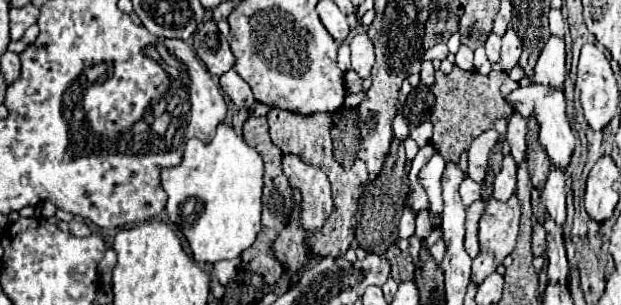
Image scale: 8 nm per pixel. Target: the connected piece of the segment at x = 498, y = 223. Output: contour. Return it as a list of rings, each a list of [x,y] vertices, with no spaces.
[[[511,196],[511,200],[507,202],[499,202],[495,198],[491,198],[485,206],[485,212],[483,216],[479,218],[479,254],[477,258],[473,258],[473,282],[479,286],[489,274],[493,274],[497,270],[499,264],[503,264],[505,256],[511,254],[513,246],[515,246],[515,240],[517,240],[517,230],[519,230],[519,216],[521,216],[521,210],[519,210],[519,202],[517,202],[517,196]]]

